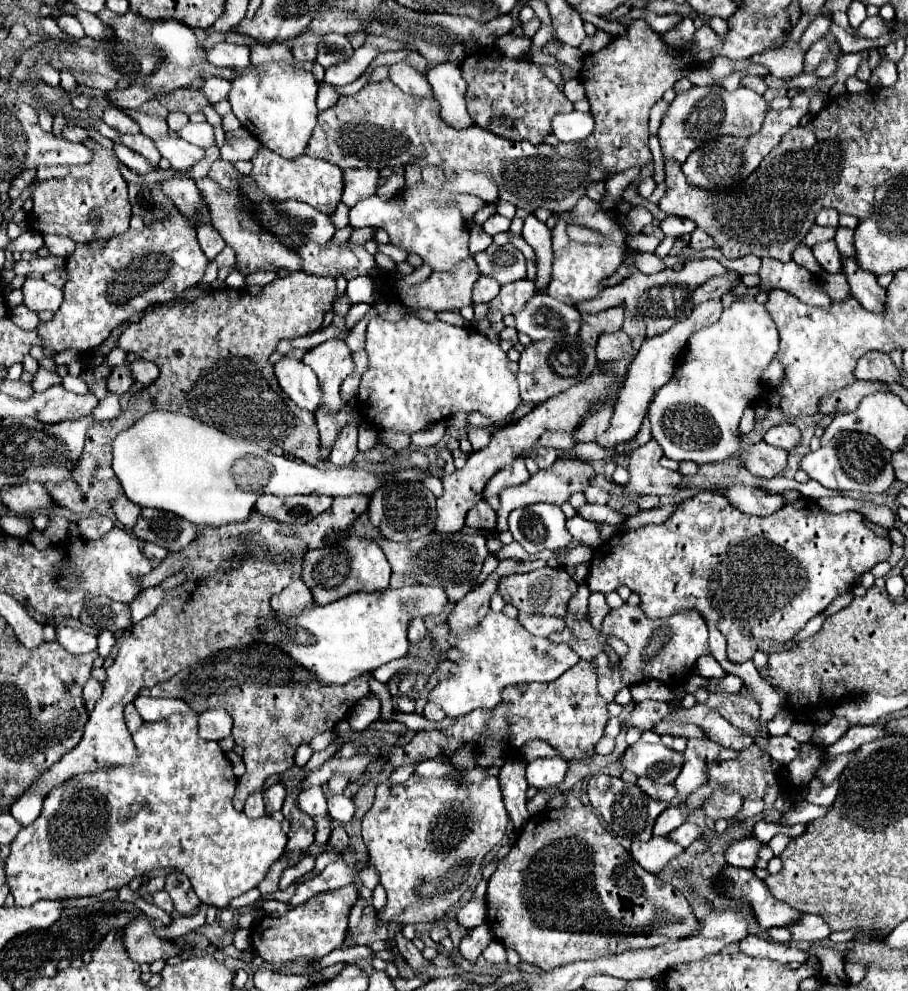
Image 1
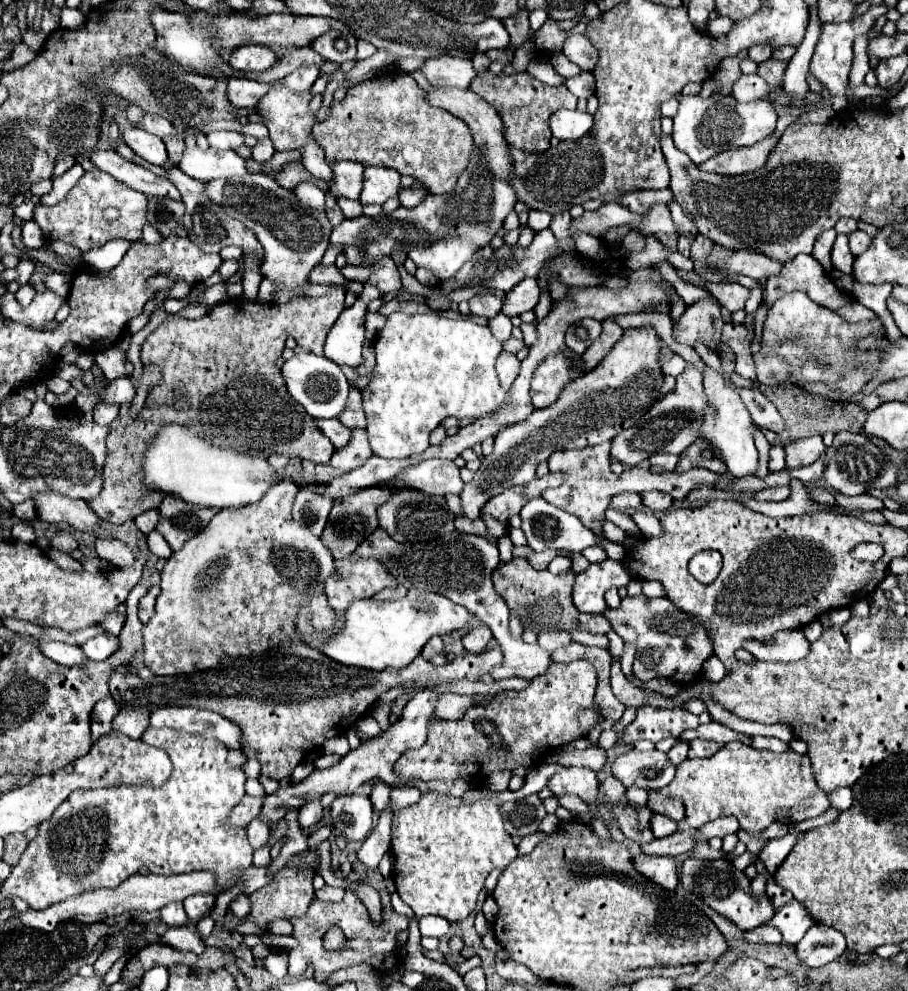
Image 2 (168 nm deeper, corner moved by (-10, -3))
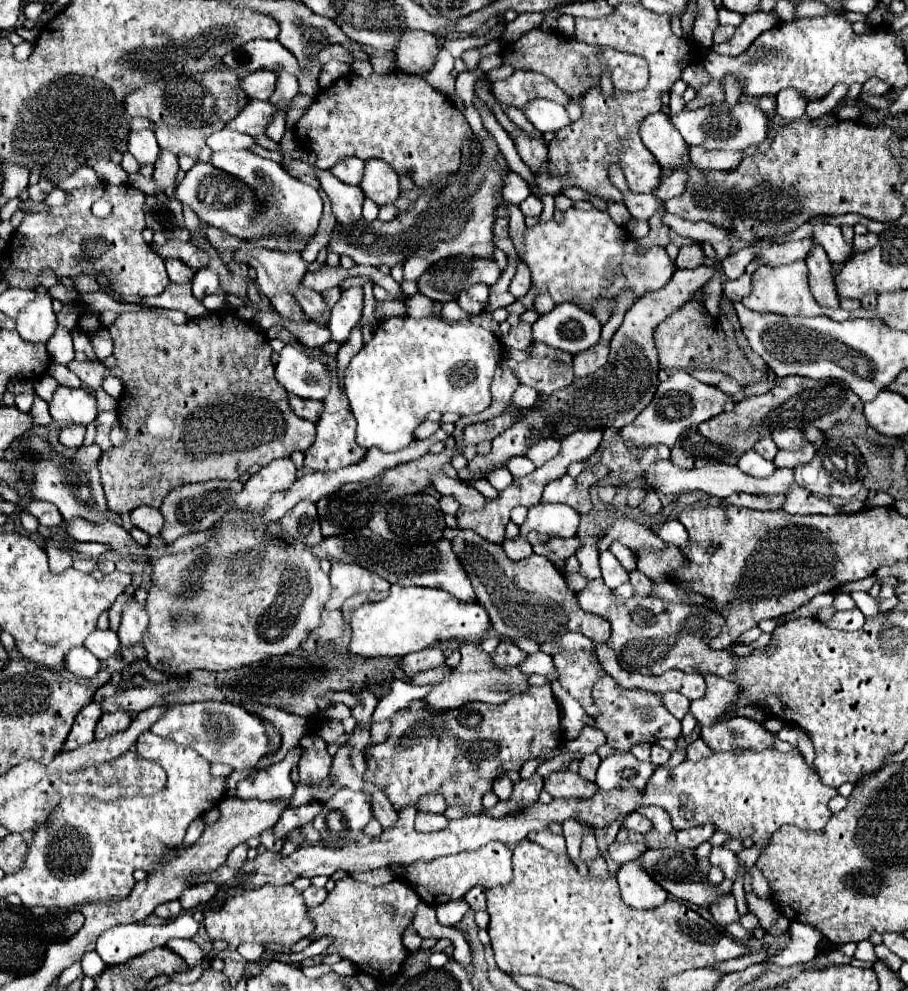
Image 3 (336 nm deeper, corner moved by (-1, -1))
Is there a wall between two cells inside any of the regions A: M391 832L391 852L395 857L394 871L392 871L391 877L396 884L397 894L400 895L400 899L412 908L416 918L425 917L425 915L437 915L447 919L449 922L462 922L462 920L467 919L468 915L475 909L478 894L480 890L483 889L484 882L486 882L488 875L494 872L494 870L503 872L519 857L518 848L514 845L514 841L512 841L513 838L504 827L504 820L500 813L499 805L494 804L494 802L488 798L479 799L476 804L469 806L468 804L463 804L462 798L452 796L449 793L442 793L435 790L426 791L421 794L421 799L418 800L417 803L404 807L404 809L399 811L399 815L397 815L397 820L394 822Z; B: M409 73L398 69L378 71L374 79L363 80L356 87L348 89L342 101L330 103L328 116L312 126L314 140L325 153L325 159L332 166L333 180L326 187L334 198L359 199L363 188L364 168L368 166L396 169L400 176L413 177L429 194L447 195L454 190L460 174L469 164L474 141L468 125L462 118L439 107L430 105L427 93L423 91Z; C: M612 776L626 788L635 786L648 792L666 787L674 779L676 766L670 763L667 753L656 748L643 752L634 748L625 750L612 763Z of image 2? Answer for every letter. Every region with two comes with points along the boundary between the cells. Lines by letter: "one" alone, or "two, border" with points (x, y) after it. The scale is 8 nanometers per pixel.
A: one
B: two, border (331, 165), (337, 160), (344, 159), (355, 160), (364, 167)
C: one

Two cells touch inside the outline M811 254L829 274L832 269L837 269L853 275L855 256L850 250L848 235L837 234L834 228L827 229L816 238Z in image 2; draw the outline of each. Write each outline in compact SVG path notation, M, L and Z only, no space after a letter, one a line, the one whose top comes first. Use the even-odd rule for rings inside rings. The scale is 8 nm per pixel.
M834 228L827 229L820 234L813 245L812 255L814 259L820 262L820 265L824 267L825 271L830 274L833 269L833 263L831 260L832 246L836 240L837 232Z
M837 234L834 246L832 246L831 260L833 269L837 269L848 275L853 275L855 256L850 250L848 235Z

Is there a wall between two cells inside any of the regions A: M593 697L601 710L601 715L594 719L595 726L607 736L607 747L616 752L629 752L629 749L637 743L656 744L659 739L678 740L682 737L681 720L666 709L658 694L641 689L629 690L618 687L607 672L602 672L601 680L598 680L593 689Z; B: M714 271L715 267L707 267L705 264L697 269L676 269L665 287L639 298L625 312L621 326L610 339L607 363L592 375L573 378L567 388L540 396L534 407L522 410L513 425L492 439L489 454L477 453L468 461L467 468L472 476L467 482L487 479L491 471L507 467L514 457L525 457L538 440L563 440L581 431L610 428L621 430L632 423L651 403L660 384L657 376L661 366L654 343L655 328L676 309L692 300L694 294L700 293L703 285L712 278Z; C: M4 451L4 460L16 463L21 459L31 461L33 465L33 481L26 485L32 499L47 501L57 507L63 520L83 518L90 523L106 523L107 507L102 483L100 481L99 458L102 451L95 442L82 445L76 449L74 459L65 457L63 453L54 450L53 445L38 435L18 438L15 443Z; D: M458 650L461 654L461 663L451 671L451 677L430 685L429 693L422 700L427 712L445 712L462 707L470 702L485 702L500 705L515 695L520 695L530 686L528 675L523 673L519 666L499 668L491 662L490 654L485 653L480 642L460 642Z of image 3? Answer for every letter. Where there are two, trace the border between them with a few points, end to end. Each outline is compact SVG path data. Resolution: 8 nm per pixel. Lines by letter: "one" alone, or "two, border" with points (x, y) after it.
A: one
B: one
C: one
D: one

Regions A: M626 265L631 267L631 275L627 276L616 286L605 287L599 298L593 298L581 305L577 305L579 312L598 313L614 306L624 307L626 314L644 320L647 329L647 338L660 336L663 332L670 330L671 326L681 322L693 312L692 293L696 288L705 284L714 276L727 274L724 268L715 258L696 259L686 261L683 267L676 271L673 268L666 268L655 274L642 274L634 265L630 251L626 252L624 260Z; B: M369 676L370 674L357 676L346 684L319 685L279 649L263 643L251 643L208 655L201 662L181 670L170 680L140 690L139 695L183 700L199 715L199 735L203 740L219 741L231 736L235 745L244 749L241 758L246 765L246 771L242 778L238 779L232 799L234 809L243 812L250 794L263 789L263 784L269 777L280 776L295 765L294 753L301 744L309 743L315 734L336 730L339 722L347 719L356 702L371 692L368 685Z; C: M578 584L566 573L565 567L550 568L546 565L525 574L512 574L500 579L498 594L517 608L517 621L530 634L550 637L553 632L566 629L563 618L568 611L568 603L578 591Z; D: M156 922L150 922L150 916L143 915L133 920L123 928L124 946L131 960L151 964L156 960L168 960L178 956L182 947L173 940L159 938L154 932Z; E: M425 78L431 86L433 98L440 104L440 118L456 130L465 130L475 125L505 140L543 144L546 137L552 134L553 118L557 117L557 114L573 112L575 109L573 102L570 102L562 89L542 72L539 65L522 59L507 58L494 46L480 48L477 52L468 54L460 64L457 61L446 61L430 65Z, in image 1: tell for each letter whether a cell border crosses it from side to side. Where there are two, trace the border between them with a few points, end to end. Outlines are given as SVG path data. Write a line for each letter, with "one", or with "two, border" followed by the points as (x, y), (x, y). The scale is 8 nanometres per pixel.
A: one
B: two, border (198, 714), (208, 708), (222, 708), (232, 720), (231, 735)
C: two, border (518, 612), (522, 610), (530, 613), (555, 615), (562, 618)
D: one
E: two, border (459, 64), (461, 77), (466, 84), (464, 99), (467, 114), (475, 124)

